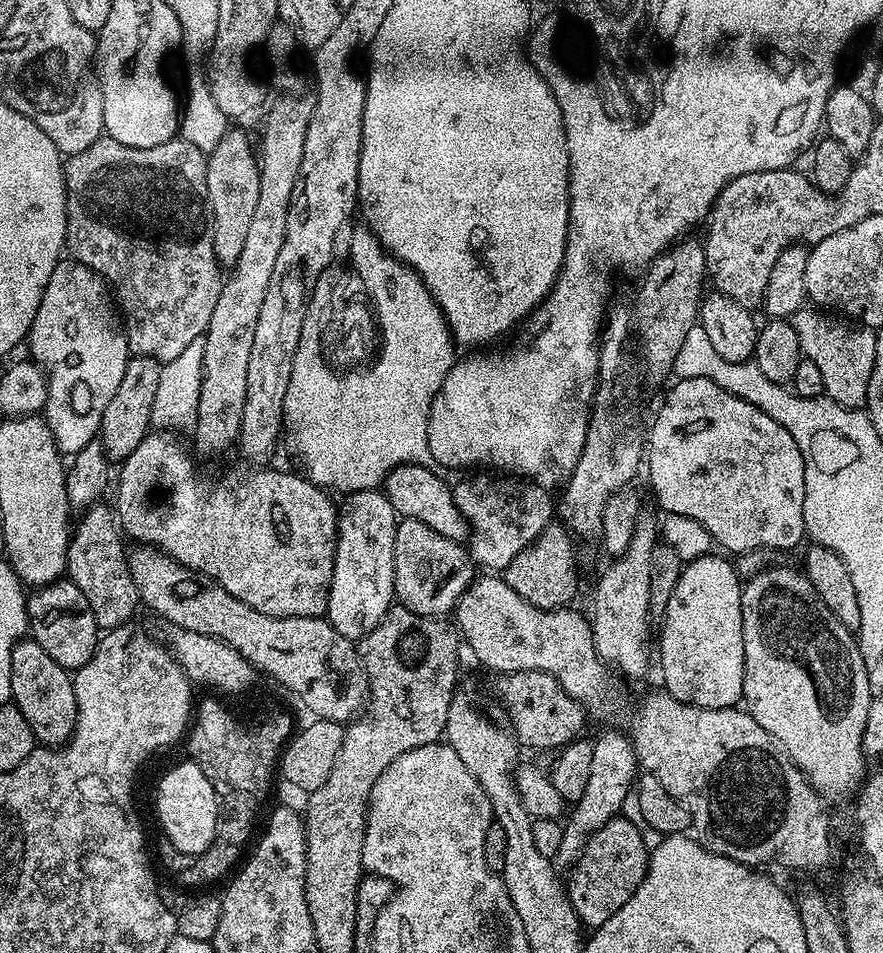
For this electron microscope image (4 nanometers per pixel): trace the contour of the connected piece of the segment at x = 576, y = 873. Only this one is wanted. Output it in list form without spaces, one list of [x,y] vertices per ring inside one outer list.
[[[626,816],[614,817],[589,838],[571,869],[572,877],[566,880],[568,901],[574,906],[581,925],[592,930],[600,928],[614,910],[622,910],[622,906],[630,902],[648,869],[650,844],[640,833],[641,825],[635,819],[627,820]]]

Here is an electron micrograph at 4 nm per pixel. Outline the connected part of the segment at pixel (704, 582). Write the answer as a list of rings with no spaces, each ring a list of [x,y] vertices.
[[[716,555],[687,561],[680,569],[678,586],[674,586],[662,617],[664,625],[658,628],[660,672],[664,675],[663,687],[680,704],[734,708],[744,695],[742,580],[731,559]]]

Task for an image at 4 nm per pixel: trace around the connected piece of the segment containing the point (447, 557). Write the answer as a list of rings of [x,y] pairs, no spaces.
[[[401,519],[396,525],[394,570],[396,600],[414,614],[444,618],[455,609],[474,579],[474,561],[463,543],[442,538],[430,526],[417,520]]]

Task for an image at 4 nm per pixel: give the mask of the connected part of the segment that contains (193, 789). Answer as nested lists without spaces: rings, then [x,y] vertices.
[[[193,762],[176,764],[160,780],[156,788],[156,816],[160,819],[163,839],[174,842],[182,854],[198,857],[214,842],[216,827],[220,821],[221,797],[216,796],[217,785]]]

